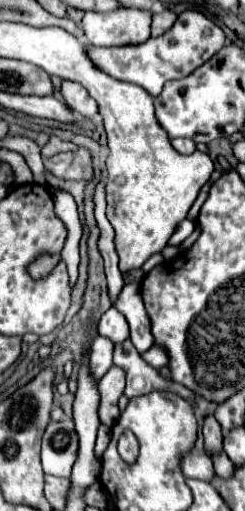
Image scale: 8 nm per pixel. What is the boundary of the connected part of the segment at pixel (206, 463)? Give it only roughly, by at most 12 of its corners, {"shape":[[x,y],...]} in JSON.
{"shape":[[205,453],[183,455],[185,477],[211,481],[213,461]]}

